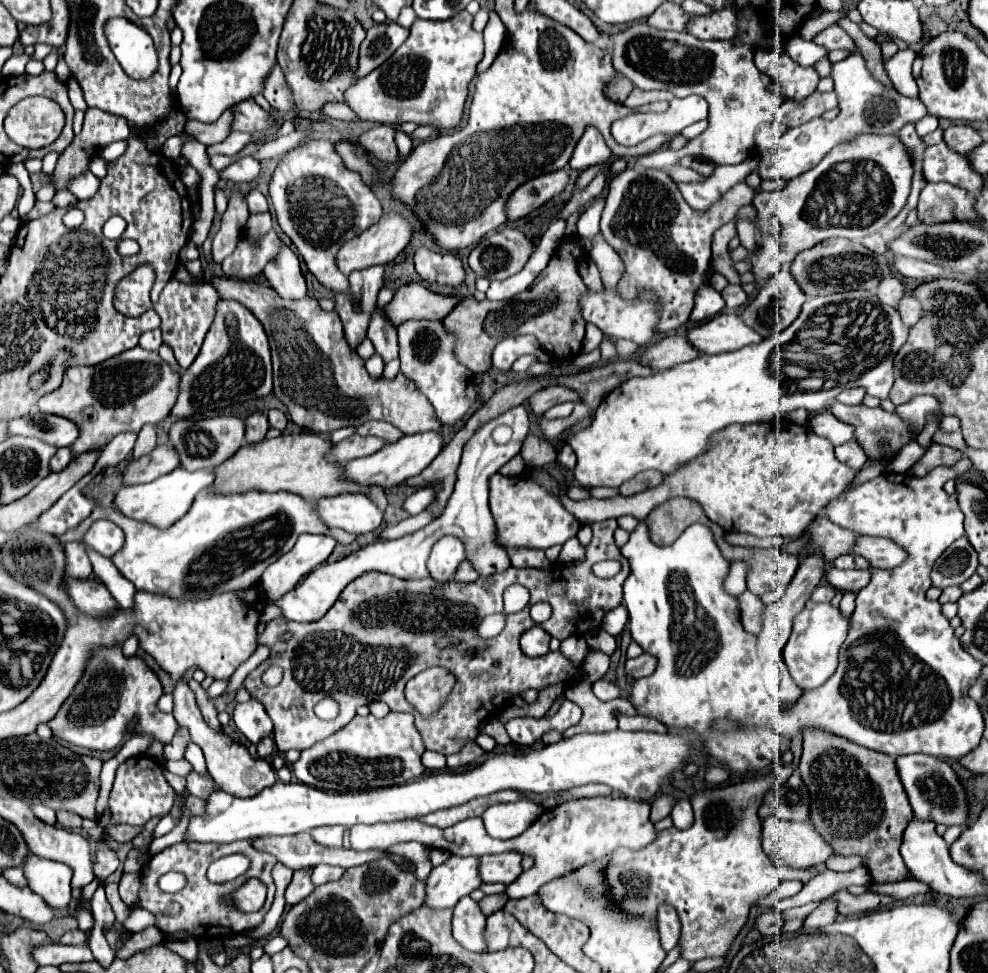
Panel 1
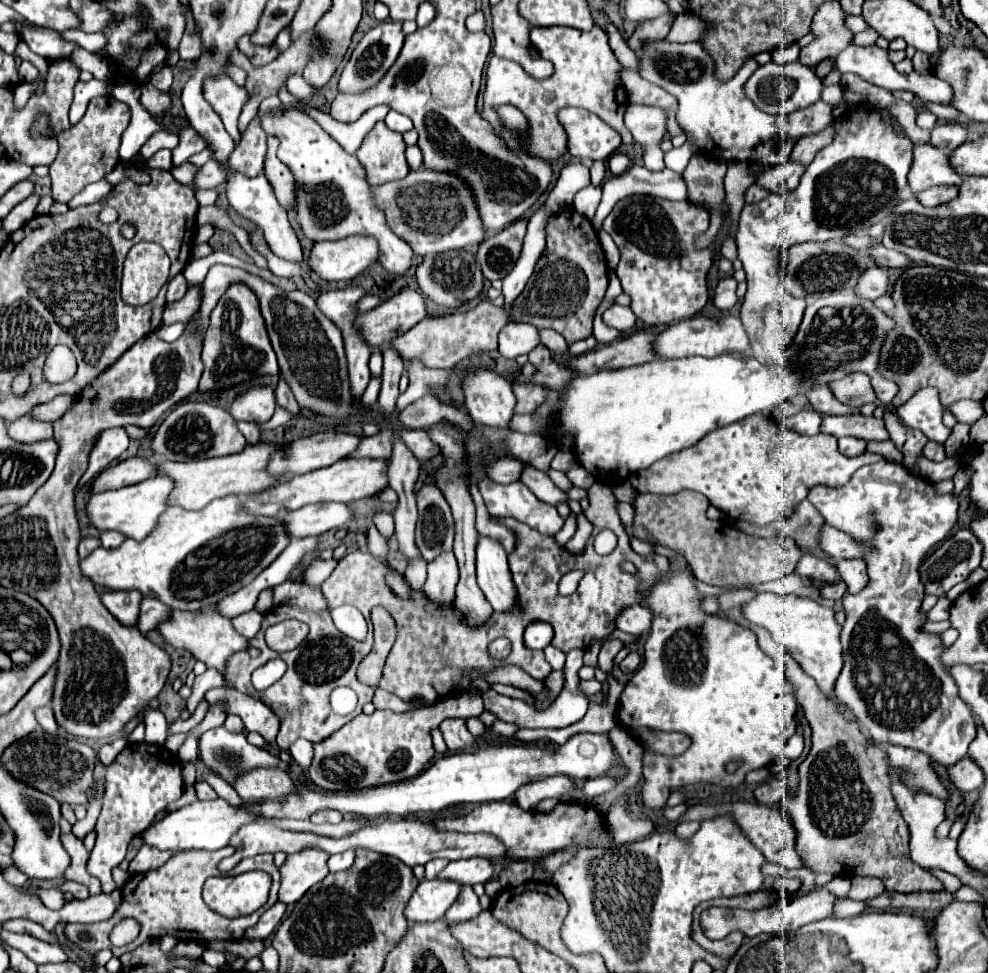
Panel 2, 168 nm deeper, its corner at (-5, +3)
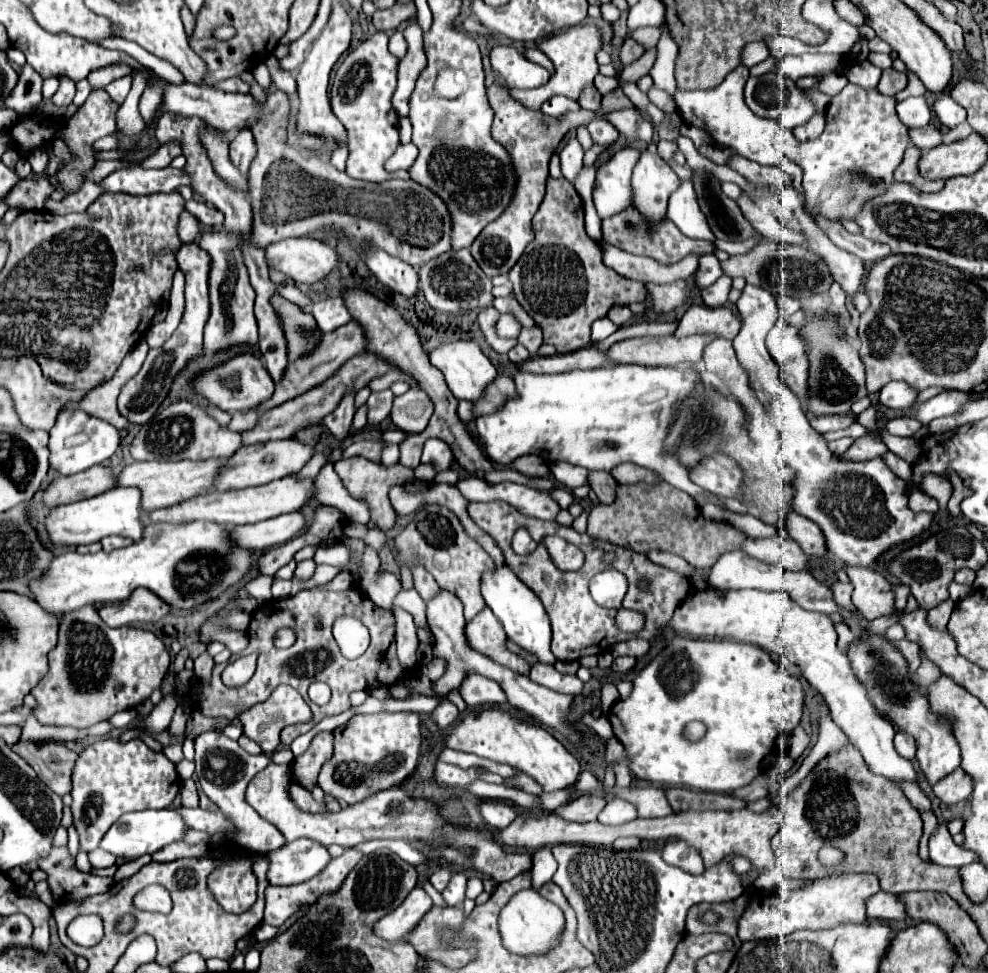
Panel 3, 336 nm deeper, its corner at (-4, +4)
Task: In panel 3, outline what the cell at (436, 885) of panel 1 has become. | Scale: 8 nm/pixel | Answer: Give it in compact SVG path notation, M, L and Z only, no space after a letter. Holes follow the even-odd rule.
M414 888L396 910L382 916L382 920L374 924L374 934L382 940L396 942L406 932L410 932L414 924L418 924L418 920L430 910L430 906L432 900L428 898L428 894L422 888Z

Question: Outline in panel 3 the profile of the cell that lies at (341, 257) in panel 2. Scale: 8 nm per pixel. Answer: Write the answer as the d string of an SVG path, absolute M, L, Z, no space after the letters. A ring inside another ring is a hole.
M286 238L264 248L268 270L282 272L296 284L314 284L338 264L336 252L314 238Z

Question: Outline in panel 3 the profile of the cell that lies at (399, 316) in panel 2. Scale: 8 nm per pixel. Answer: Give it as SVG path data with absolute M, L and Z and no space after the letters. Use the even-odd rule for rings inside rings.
M350 320L348 324L344 324L342 328L338 328L338 330L334 330L334 332L324 334L322 340L318 342L318 346L312 348L306 356L298 358L296 362L288 362L288 366L286 366L282 378L276 382L274 396L270 396L270 398L264 400L262 404L258 404L254 410L262 414L262 412L266 412L266 410L270 410L270 408L274 408L274 406L280 406L280 404L286 402L286 400L292 400L292 398L296 398L296 396L308 392L310 388L322 384L322 382L324 382L326 378L330 378L346 360L350 360L352 356L360 354L362 348L364 348L364 344L366 344L364 332L362 332L360 324L356 324L354 320Z

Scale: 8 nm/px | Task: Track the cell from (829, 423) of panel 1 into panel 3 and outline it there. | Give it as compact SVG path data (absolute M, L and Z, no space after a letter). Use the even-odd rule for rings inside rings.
M810 416L810 426L820 434L848 428L852 422L854 416Z

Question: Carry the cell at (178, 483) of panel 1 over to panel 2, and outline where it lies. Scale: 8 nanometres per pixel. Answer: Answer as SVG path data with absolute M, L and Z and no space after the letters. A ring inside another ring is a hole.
M155 475L149 481L131 485L131 487L123 487L123 489L115 489L115 491L103 491L103 493L95 493L89 503L87 503L87 517L89 523L95 525L99 531L119 531L125 537L131 537L135 541L145 539L147 535L153 533L153 529L159 523L159 517L163 515L163 511L167 509L167 501L169 501L169 493L175 489L175 481L171 481L165 475Z

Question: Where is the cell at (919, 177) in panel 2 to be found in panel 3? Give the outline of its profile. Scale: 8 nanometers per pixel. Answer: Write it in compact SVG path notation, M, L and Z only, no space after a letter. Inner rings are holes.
M908 146L904 152L902 162L894 170L896 182L908 182L908 184L922 184L922 176L918 176L918 156L922 152L918 148Z

